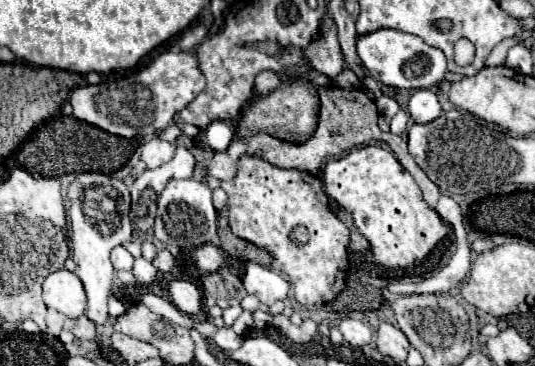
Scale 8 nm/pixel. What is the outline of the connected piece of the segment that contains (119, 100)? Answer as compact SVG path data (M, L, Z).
M167 50L167 52L161 52L141 72L127 76L127 78L121 78L121 80L115 80L115 84L113 84L113 78L111 78L111 80L103 80L99 84L87 84L87 86L73 88L69 92L69 104L73 106L75 118L85 120L85 122L109 132L109 134L123 136L123 138L135 138L135 136L147 138L147 136L155 136L155 134L163 132L167 126L171 126L173 116L177 112L181 112L203 88L205 88L205 74L199 68L197 54L195 52L183 52L183 50L181 52Z

